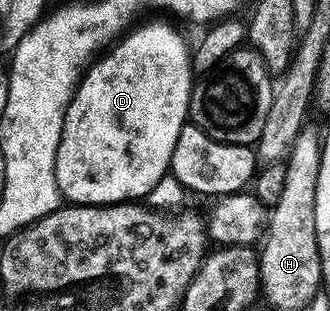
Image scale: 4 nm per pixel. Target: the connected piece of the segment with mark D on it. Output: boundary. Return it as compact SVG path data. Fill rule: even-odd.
M149 23L146 27L139 28L138 31L132 31L130 30L124 37L118 38L86 70L81 82L77 84L73 100L70 101L69 107L65 110L63 133L55 157L55 181L61 190L62 200L68 201L70 204L112 205L126 201L141 201L149 196L151 189L155 189L155 185L163 176L170 174L169 162L175 153L175 141L179 141L179 133L186 127L189 119L189 93L195 82L195 74L190 67L191 47L190 44L185 44L184 37L175 28L168 27L165 23Z

